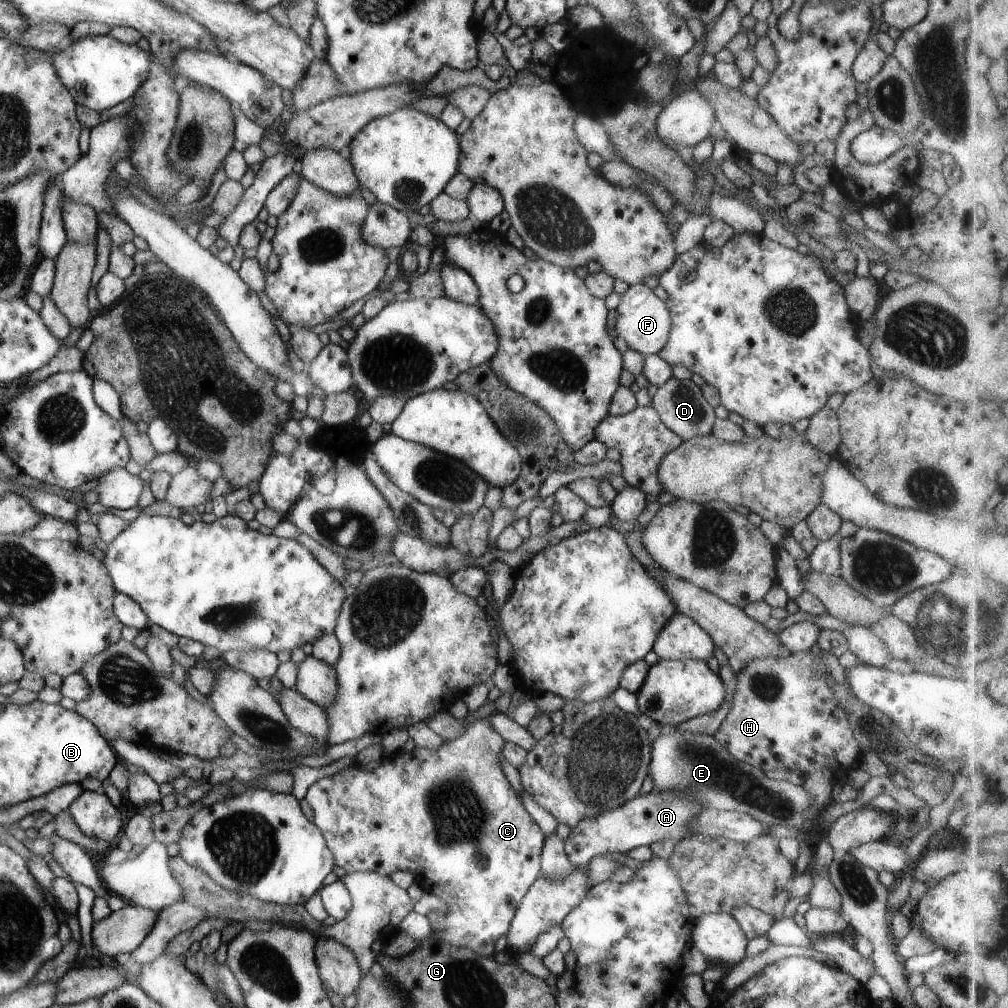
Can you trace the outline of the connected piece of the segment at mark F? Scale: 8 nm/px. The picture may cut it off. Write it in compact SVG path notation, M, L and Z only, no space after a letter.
M644 283L629 285L621 294L616 312L618 313L615 320L617 336L620 336L630 349L645 355L656 355L664 348L671 331L671 316L665 301L656 297L650 287Z

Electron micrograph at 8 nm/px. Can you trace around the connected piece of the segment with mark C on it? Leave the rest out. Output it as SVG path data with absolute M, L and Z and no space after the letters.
M483 717L479 720L474 720L474 722L468 724L467 729L461 737L458 737L456 740L444 741L444 744L442 744L442 746L440 748L437 748L436 750L425 749L422 747L414 747L412 751L403 751L394 753L393 755L384 756L380 763L380 766L378 766L378 768L374 768L370 772L364 769L363 767L358 766L357 763L351 764L349 767L342 768L339 772L336 772L330 776L323 776L322 778L319 778L314 784L310 785L310 788L308 788L305 796L306 802L310 804L310 808L312 808L312 810L314 811L314 820L312 820L312 822L320 829L320 832L322 832L322 836L324 836L328 848L330 848L330 850L332 851L336 866L341 866L347 873L376 873L380 876L389 877L394 871L410 871L411 873L415 874L416 878L417 876L420 876L420 884L421 880L424 880L424 892L436 895L438 898L441 898L447 904L446 914L438 914L436 911L434 911L433 913L428 913L426 915L431 924L433 937L442 941L448 941L450 944L453 944L457 947L469 948L470 950L476 952L476 954L480 954L480 956L492 956L492 954L496 954L496 952L494 951L496 950L496 948L494 947L494 944L496 944L496 940L498 940L500 936L504 936L504 934L509 931L511 920L514 916L514 913L516 912L517 906L520 904L522 898L524 898L524 895L529 891L529 888L532 886L532 883L540 876L541 852L543 849L545 839L542 829L538 826L538 824L536 824L536 821L532 818L532 816L530 816L530 813L526 810L526 808L524 808L524 804L522 804L522 798L519 797L518 794L516 794L514 789L512 789L510 782L508 781L508 779L506 779L506 775L504 775L504 772L502 771L499 762L500 756L504 757L501 754L501 750L504 746L504 743L505 740L502 738L502 736L500 736L499 731L497 731L491 725L489 718Z

